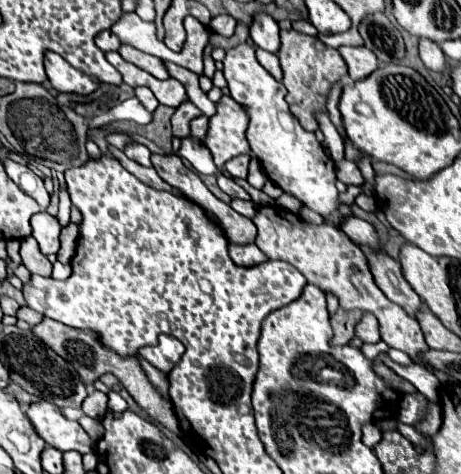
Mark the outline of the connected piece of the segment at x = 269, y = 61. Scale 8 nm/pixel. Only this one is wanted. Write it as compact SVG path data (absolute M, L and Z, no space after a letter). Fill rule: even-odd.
M256 48L255 55L256 59L260 61L260 65L262 65L266 71L270 71L276 81L282 81L282 69L280 69L280 63L278 63L276 54ZM260 53L262 53L262 55L260 55Z

